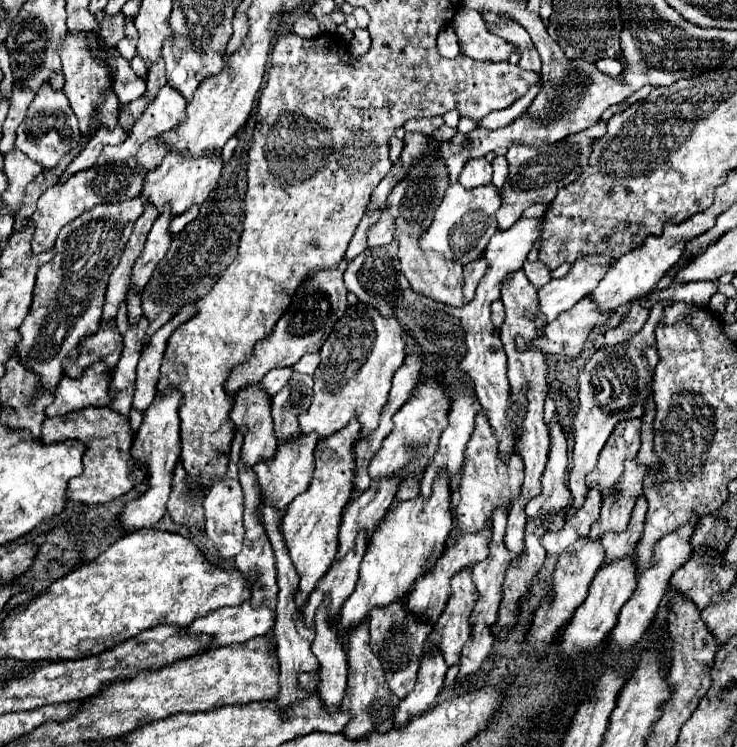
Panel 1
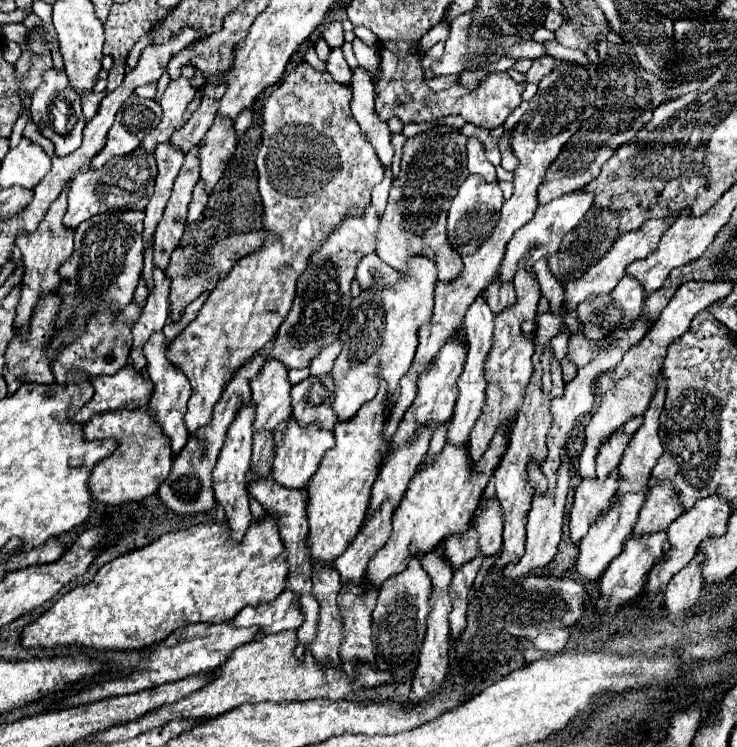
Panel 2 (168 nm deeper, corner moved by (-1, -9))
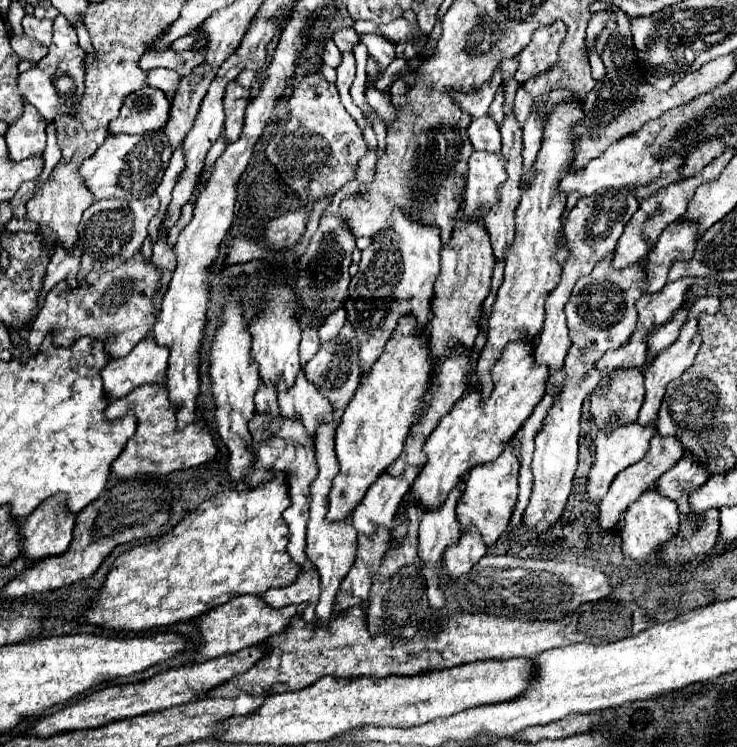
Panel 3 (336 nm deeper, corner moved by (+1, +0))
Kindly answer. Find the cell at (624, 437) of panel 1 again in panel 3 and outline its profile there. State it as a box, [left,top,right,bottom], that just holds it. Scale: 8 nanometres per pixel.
[590,369,644,427]

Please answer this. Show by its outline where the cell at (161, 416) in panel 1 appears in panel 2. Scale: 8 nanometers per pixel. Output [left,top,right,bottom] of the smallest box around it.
[144,332,190,456]

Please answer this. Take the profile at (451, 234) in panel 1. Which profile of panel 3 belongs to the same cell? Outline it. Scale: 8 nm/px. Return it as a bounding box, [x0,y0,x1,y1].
[466,151,506,219]

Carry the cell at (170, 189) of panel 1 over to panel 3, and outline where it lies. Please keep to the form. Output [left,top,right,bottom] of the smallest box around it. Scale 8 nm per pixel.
[224,83,250,141]

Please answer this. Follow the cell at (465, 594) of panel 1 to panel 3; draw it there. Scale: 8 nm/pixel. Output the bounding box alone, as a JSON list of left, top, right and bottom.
[444,527,486,579]

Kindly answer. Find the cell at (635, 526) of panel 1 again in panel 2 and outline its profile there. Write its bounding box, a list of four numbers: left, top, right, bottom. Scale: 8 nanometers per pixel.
[632,484,682,536]

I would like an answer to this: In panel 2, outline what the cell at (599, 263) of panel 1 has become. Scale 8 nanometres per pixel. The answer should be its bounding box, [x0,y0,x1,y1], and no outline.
[562,218,674,312]

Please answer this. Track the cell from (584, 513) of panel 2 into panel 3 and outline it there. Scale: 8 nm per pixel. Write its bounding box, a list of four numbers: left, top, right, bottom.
[588,423,656,501]

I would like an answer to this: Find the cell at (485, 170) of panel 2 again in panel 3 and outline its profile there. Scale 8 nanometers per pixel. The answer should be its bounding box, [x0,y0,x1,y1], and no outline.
[468,115,500,151]

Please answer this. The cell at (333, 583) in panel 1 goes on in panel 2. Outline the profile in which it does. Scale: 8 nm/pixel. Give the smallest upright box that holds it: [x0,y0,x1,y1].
[334,504,394,584]

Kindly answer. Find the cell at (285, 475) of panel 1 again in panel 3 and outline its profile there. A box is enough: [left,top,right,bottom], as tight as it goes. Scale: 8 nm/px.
[278,371,332,437]

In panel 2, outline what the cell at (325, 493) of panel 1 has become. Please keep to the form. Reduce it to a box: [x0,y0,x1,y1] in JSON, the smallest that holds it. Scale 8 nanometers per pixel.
[306,384,388,564]

